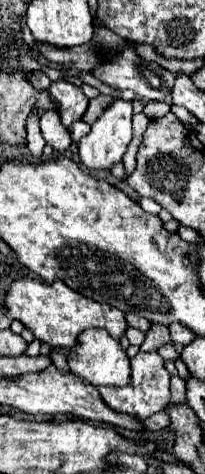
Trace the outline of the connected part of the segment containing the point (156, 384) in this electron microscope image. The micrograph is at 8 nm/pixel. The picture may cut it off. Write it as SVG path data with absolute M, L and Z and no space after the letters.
M138 352L134 358L130 358L130 382L122 388L114 388L114 386L98 386L98 392L102 396L102 400L106 402L108 408L112 408L114 412L120 414L130 414L136 416L140 420L160 412L166 408L168 400L166 400L166 388L170 386L170 374L164 368L164 360L158 352Z

